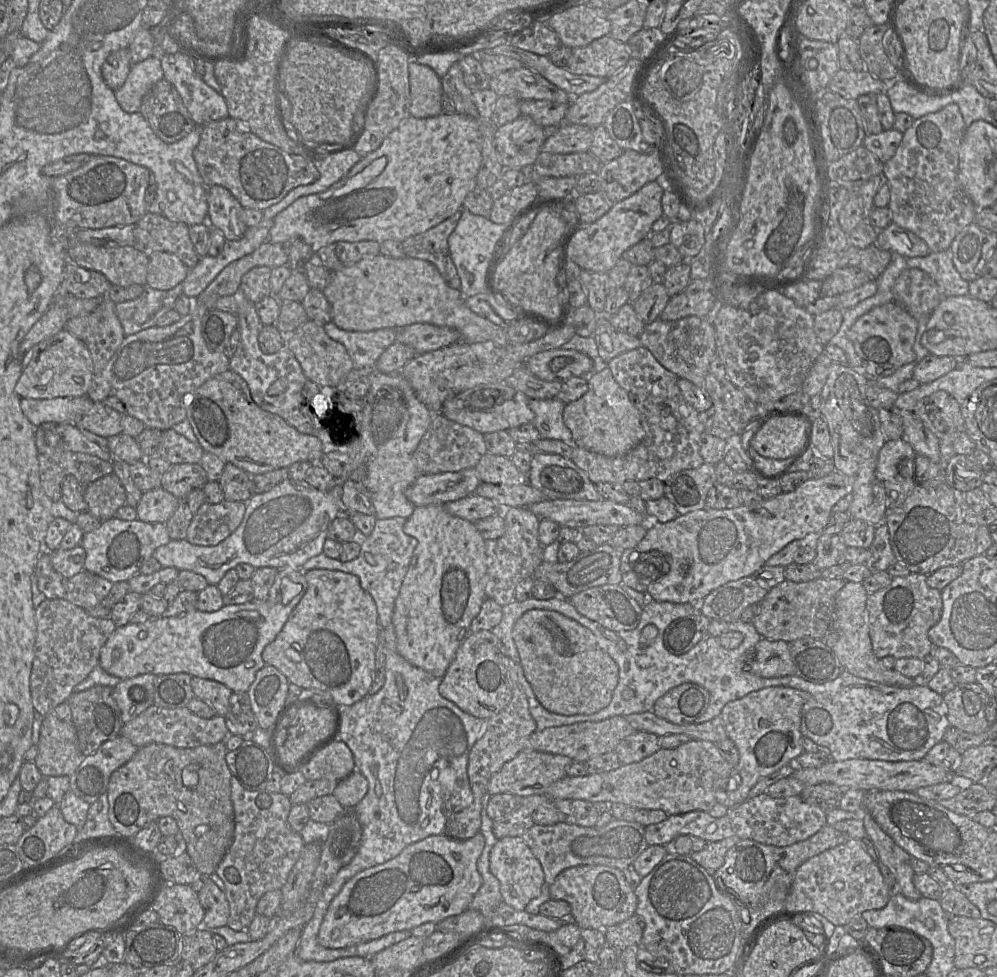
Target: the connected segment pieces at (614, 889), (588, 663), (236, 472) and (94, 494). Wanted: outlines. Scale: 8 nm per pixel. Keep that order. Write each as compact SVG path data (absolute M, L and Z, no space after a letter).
M578 865L558 874L550 885L550 899L565 900L571 906L571 920L585 929L604 930L635 914L637 897L623 870L605 865Z
M533 609L525 612L515 622L512 638L524 676L545 709L565 716L590 715L609 705L619 680L618 665L599 647L594 634L588 628L556 611Z
M226 463L222 476L218 481L227 501L247 502L254 493L254 482L252 474Z
M111 473L86 486L84 500L87 504L86 511L101 521L106 521L113 518L117 510L126 504L126 492L117 475Z

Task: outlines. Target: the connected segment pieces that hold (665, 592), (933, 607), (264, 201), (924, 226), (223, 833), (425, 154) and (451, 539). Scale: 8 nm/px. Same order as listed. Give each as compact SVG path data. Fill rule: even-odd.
M834 471L829 475L810 478L792 492L784 493L771 499L732 509L703 508L668 522L658 522L647 530L645 537L634 548L639 552L662 553L667 563L662 577L642 577L647 585L647 596L656 601L672 603L699 604L707 595L720 586L743 577L753 576L767 560L783 549L790 542L804 539L811 533L822 533L832 515L833 506L842 498L851 494L852 487L847 476Z
M918 573L893 577L888 586L867 595L868 634L877 658L923 659L932 655L935 646L929 639L928 631L941 618L942 598L941 591L927 585L926 577Z
M227 117L200 127L200 140L193 157L204 184L227 188L244 209L263 211L280 202L293 188L319 178L313 157L305 150L304 153L288 153L263 141L236 119Z
M949 104L938 112L914 120L903 133L894 156L883 163L883 175L890 188L888 208L892 212L892 222L922 239L931 252L950 249L958 233L975 222L978 209L958 182L959 148L965 132L966 125L958 105Z
M224 742L196 748L150 743L112 772L108 787L108 818L118 834L133 837L160 817L171 816L179 826L179 838L200 873L216 871L235 836L235 811L231 799L232 773L226 762Z
M441 113L437 116L428 118L415 118L409 116L403 119L399 126L387 135L378 149L361 158L341 180L330 186L324 192L299 197L280 212L274 219L274 224L269 231L267 241L283 244L291 238L301 238L312 247L314 253L320 248L338 241L358 242L363 240L374 240L378 243L382 243L385 240L396 240L403 242L411 236L423 233L440 224L455 214L458 210L464 208L464 199L468 193L473 191L477 186L477 175L481 163L482 138L478 129L478 122L475 118L460 113Z
M444 505L415 507L403 527L405 534L417 540L412 557L394 602L392 624L396 650L409 664L442 678L461 642L470 634L472 620L486 599L487 541L473 522L449 514Z

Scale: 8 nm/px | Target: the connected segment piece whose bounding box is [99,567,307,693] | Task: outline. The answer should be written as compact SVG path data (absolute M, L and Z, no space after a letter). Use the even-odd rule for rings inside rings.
M278 569L267 599L223 606L218 611L199 610L172 617L151 617L144 623L116 627L100 651L99 665L121 680L141 674L186 673L217 681L232 692L247 693L257 672L263 668L264 648L280 633L301 600L307 583L301 569Z

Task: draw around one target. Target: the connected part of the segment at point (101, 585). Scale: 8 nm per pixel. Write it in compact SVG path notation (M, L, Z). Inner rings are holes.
M83 570L66 580L65 599L85 609L91 610L108 595L114 583Z

